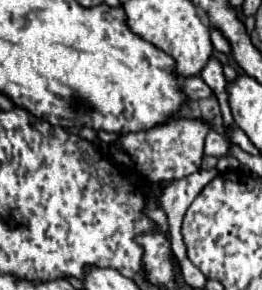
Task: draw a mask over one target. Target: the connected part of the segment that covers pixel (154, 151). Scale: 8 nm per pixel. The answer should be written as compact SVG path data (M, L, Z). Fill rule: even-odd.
M168 119L160 125L154 125L150 127L148 131L138 131L138 133L128 133L124 137L120 137L120 145L124 147L124 151L132 157L136 169L148 177L150 181L154 183L160 183L160 181L174 181L174 179L182 179L182 177L188 177L192 175L194 171L194 159L200 161L202 155L204 155L204 137L208 135L208 131L212 129L212 123L204 121L204 119Z

